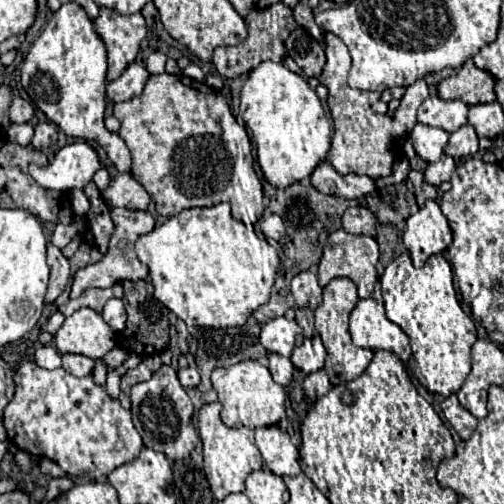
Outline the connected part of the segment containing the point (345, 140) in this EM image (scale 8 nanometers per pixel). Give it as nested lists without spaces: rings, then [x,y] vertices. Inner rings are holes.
[[[326,33],[324,53],[326,53],[326,65],[318,79],[328,89],[328,107],[332,111],[332,119],[334,119],[334,139],[332,139],[328,161],[342,175],[356,173],[356,175],[368,175],[372,179],[390,175],[392,161],[398,155],[398,147],[406,141],[408,133],[416,125],[418,107],[428,97],[426,81],[418,79],[416,83],[406,87],[400,107],[395,111],[395,118],[378,115],[370,107],[370,91],[350,89],[346,85],[350,63],[352,63],[346,45],[336,35]]]

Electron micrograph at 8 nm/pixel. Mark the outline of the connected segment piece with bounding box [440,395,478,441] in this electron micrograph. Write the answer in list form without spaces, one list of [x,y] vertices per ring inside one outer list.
[[[450,395],[442,401],[442,411],[444,411],[444,417],[450,421],[450,425],[454,427],[454,431],[466,441],[470,437],[470,433],[474,431],[474,425],[478,423],[478,419],[460,405],[458,397],[456,395]]]

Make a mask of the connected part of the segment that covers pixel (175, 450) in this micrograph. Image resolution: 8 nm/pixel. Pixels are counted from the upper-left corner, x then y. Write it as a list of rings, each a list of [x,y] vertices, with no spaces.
[[[162,365],[150,381],[134,385],[130,397],[134,427],[142,435],[144,445],[154,451],[162,451],[168,459],[188,457],[198,441],[198,435],[192,425],[192,401],[180,385],[176,371],[168,365]]]

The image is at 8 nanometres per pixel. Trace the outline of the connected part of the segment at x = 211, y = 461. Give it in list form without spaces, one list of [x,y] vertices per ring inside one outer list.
[[[214,401],[204,405],[198,415],[198,433],[204,443],[204,473],[216,499],[244,491],[244,479],[248,477],[248,473],[262,467],[262,455],[254,445],[254,429],[226,427],[220,419],[220,409],[220,401]]]

